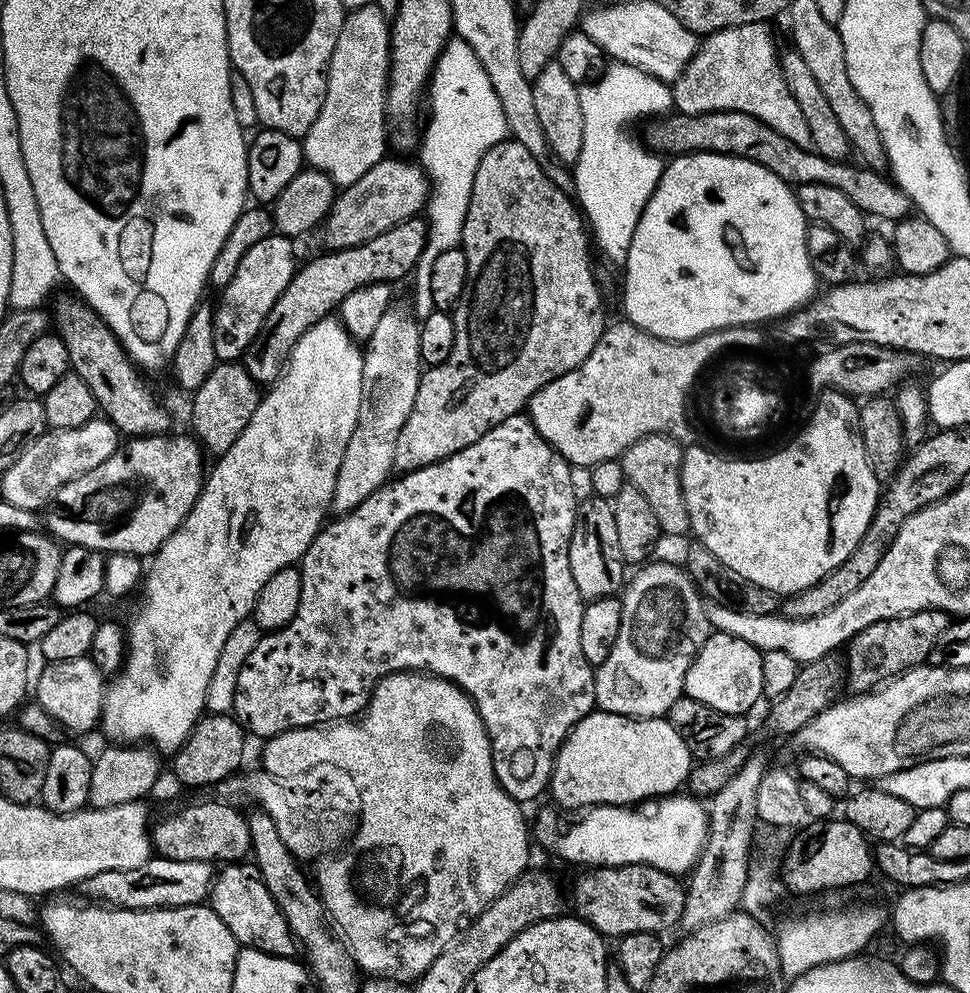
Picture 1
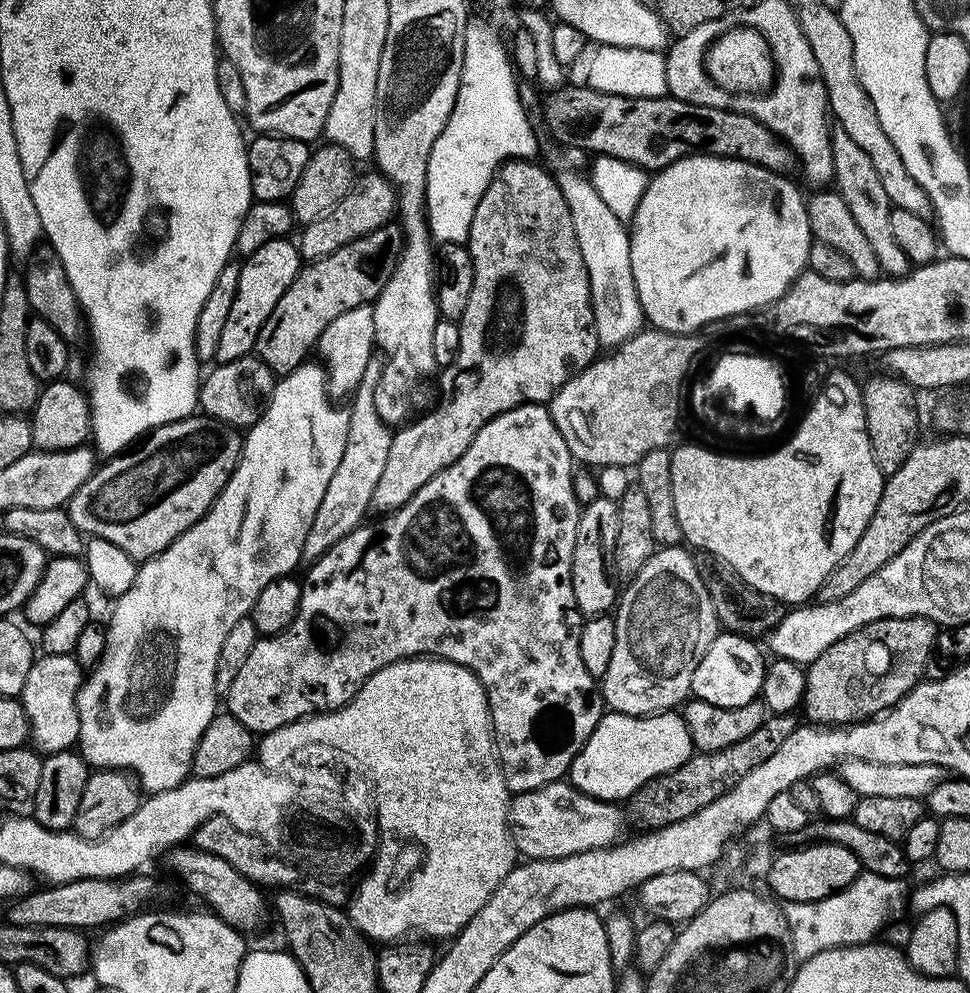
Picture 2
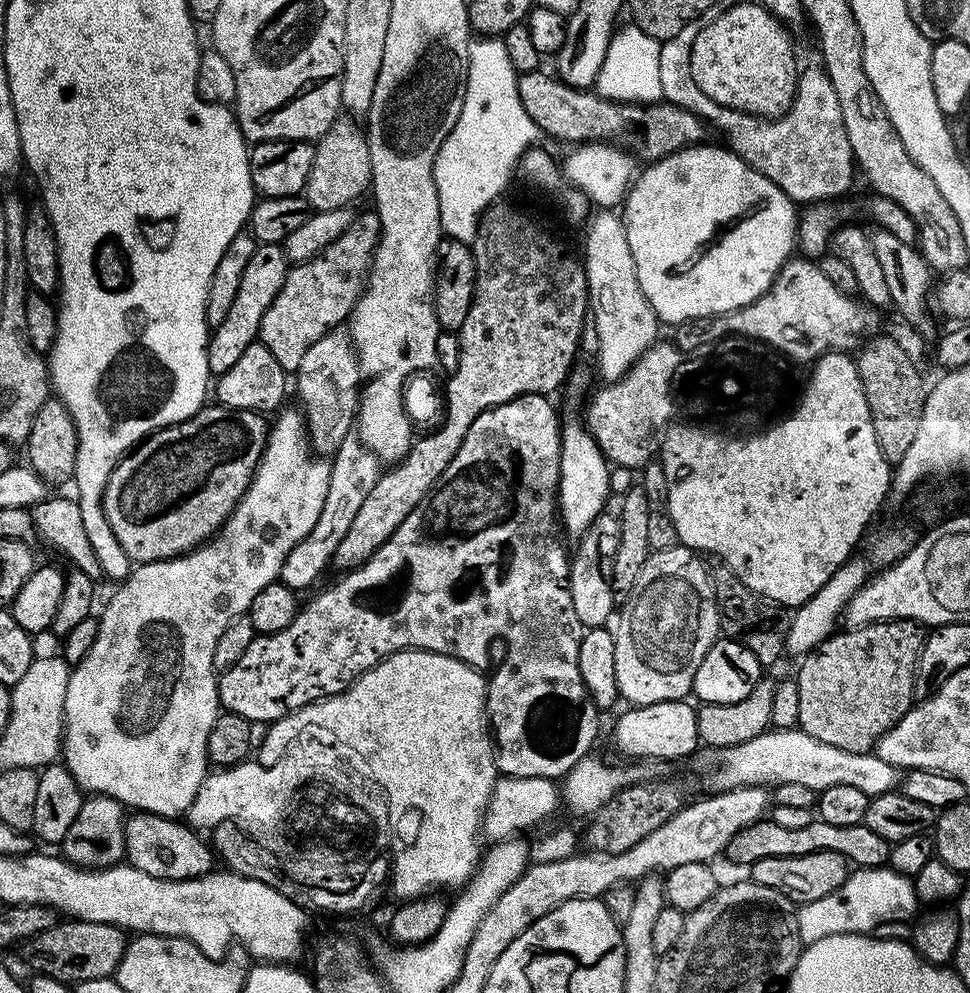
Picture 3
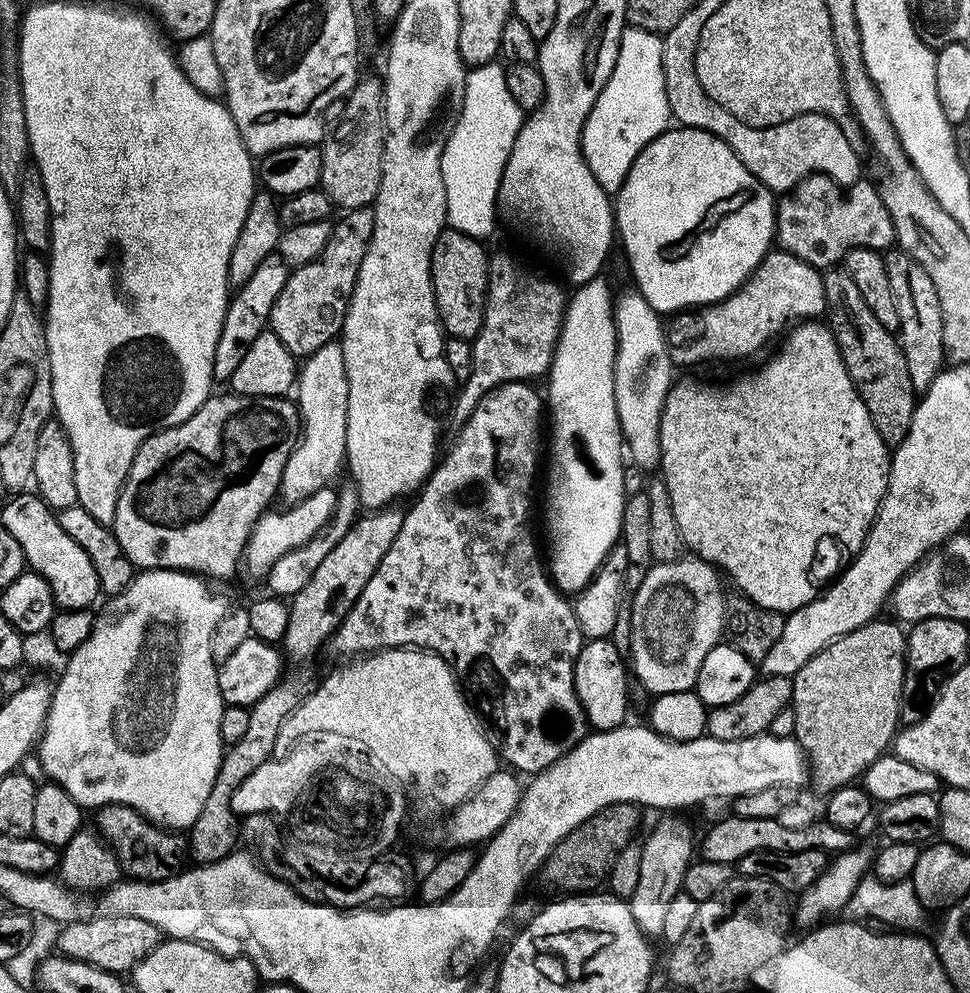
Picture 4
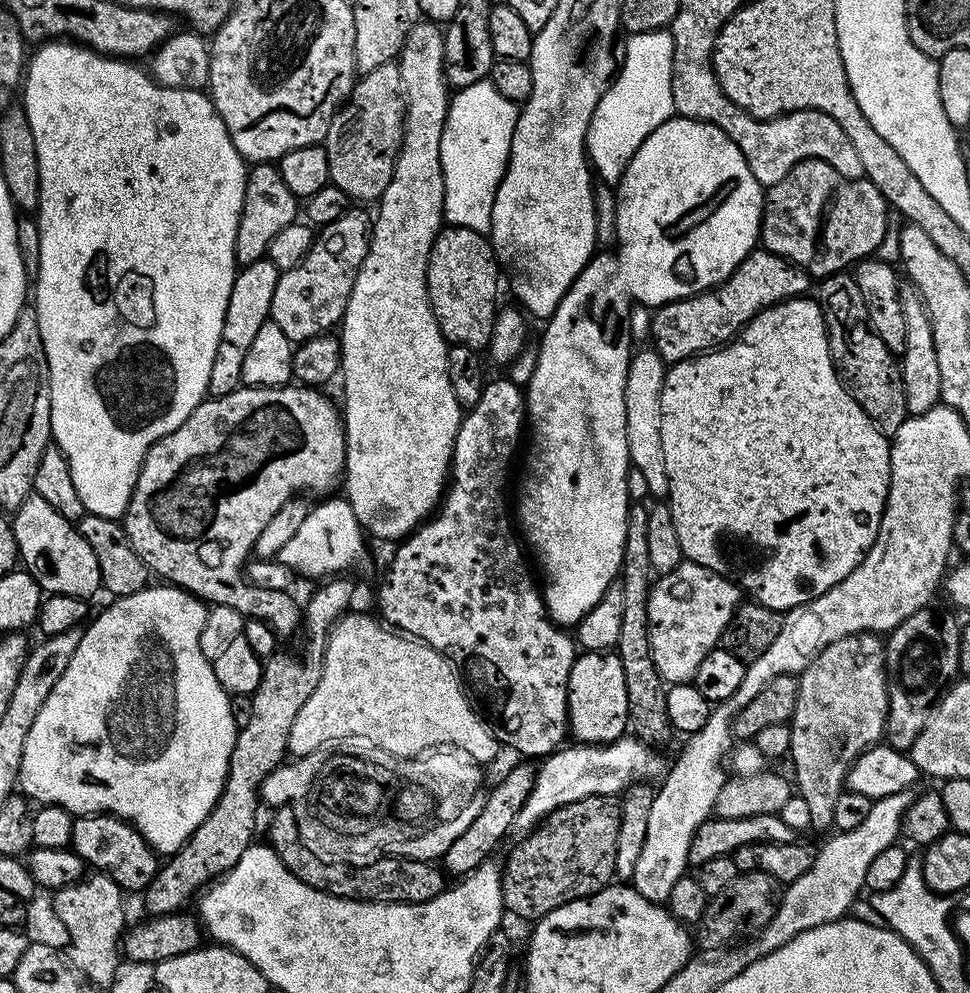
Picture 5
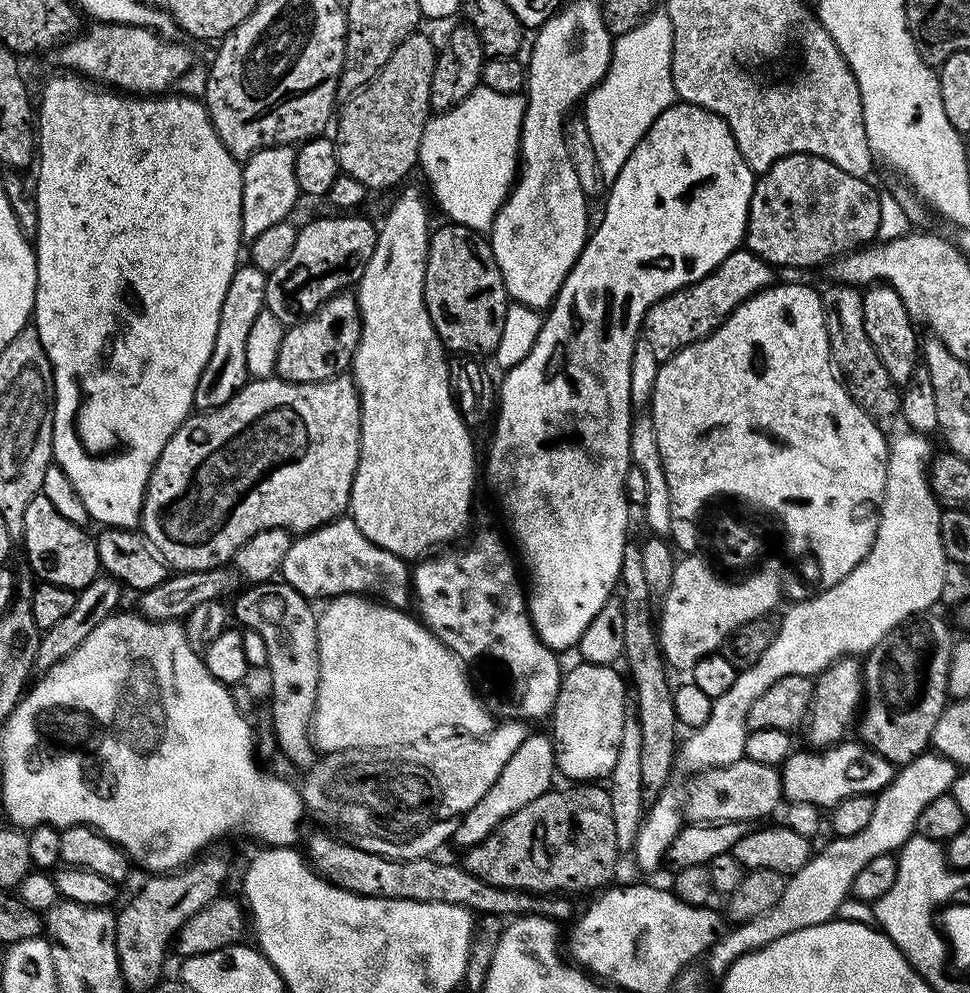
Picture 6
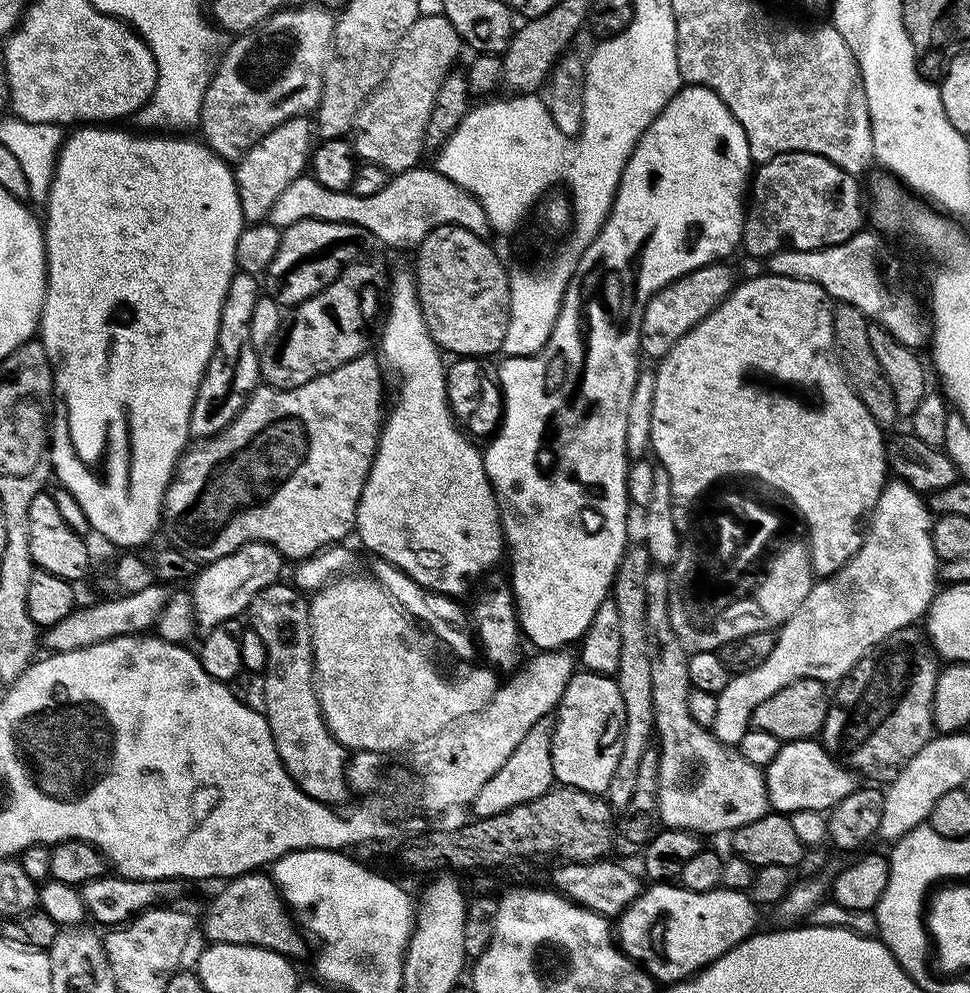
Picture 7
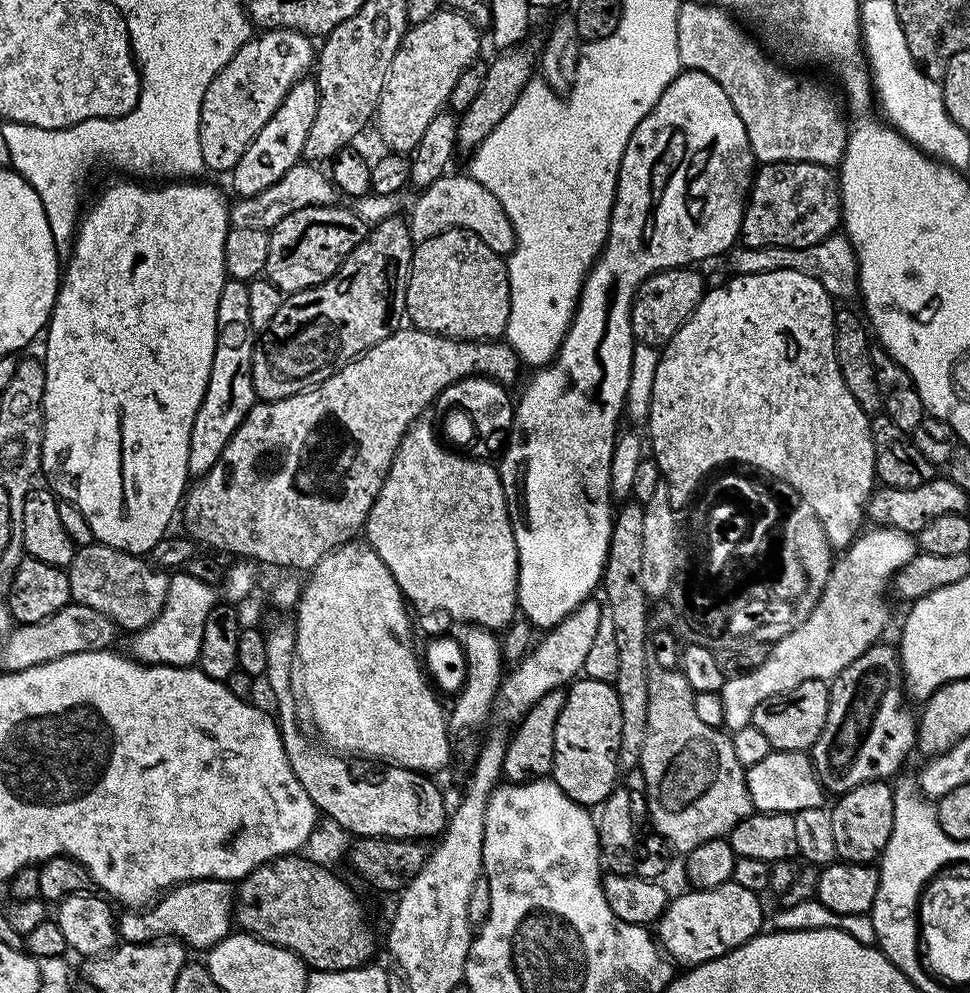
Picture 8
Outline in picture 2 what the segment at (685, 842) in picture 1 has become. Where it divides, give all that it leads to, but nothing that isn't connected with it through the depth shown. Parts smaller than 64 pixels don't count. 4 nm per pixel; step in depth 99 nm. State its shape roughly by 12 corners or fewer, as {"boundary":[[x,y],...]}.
{"boundary":[[566,780],[510,804],[517,851],[553,860],[619,841],[626,814]]}

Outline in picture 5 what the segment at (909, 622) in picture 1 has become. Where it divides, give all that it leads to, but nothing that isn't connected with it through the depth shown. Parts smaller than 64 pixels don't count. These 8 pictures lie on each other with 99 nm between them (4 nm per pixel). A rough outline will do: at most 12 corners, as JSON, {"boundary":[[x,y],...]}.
{"boundary":[[858,632],[799,675],[792,780],[833,829],[850,766],[888,726],[885,641]]}

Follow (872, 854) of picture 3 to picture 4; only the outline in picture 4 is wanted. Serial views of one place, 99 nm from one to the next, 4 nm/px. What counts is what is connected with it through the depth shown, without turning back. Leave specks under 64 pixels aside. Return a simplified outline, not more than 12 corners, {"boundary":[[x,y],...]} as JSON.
{"boundary":[[730,817],[702,842],[701,859],[735,864],[754,852],[853,847],[853,833],[817,820],[805,830]]}

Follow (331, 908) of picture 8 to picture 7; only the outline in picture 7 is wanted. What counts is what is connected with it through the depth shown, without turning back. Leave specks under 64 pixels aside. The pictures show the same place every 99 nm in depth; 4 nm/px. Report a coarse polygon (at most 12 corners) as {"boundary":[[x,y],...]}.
{"boundary":[[271,875],[233,876],[209,902],[205,941],[300,962],[305,937]]}

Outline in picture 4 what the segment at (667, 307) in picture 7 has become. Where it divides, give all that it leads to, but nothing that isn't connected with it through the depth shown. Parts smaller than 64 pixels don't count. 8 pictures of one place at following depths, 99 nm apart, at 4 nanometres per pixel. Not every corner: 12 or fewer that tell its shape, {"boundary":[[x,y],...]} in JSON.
{"boundary":[[770,250],[725,300],[675,313],[676,366],[754,355],[823,317],[821,269]]}

